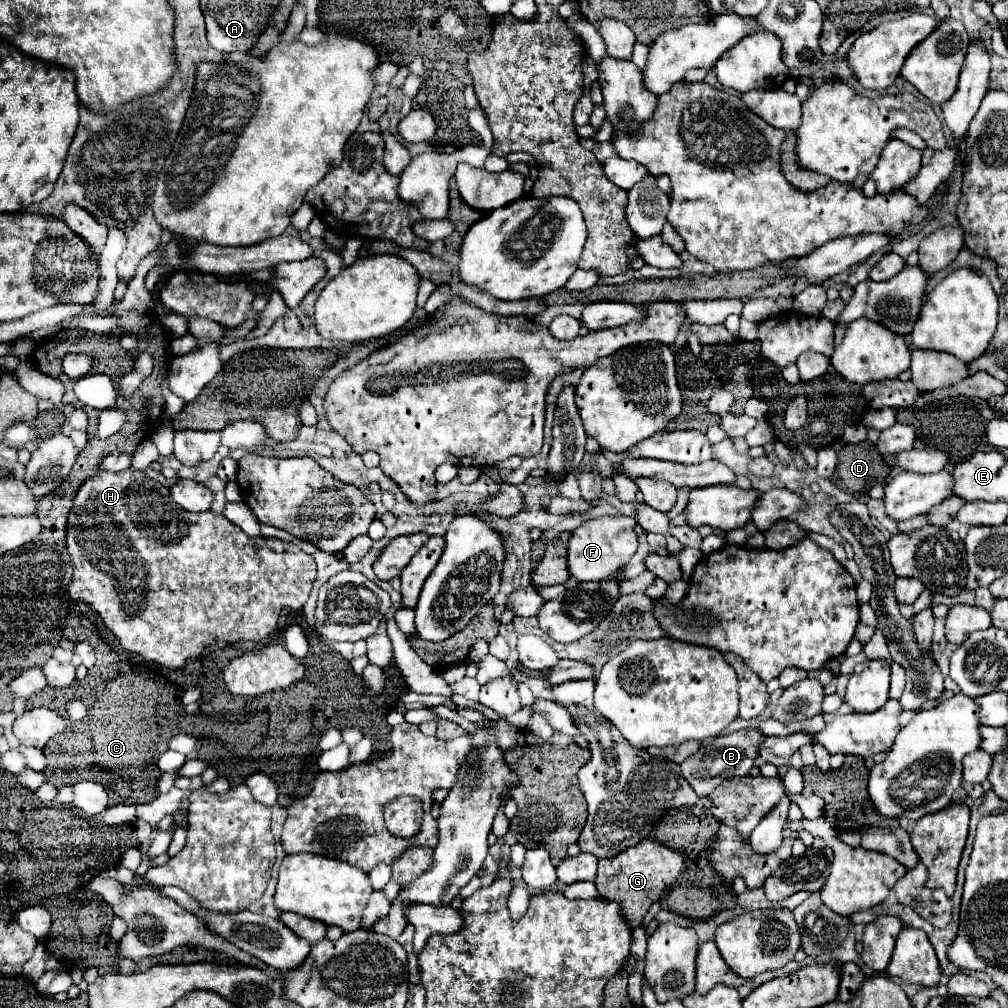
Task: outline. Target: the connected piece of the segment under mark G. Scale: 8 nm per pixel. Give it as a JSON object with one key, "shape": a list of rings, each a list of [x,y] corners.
{"shape":[[[645,839],[639,845],[625,849],[623,853],[611,859],[601,859],[595,885],[599,897],[617,899],[619,903],[625,903],[625,915],[629,915],[629,925],[635,929],[637,925],[641,925],[647,909],[655,901],[659,901],[663,891],[679,877],[681,869],[683,869],[683,857],[679,851],[673,851],[653,839]]]}

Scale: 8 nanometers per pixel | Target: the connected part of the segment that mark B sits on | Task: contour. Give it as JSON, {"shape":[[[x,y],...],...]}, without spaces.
{"shape":[[[741,729],[741,731],[729,733],[729,735],[711,737],[707,741],[703,741],[701,751],[697,751],[693,757],[687,757],[681,763],[681,773],[683,773],[683,777],[689,781],[689,785],[693,787],[693,791],[699,797],[707,797],[707,795],[711,795],[711,791],[723,779],[749,775],[749,771],[755,767],[755,759],[759,755],[759,747],[761,747],[761,743],[765,739],[767,739],[767,735],[763,735],[759,729]]]}

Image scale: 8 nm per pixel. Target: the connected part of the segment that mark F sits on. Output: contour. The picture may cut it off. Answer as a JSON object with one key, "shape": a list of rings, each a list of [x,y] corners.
{"shape":[[[599,517],[585,521],[581,527],[573,531],[573,537],[569,539],[569,575],[573,579],[581,581],[603,581],[609,575],[617,573],[623,565],[629,563],[629,559],[637,551],[637,535],[633,531],[635,519],[631,517]]]}

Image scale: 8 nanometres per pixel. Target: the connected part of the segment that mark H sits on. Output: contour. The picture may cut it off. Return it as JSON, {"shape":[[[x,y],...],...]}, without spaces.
{"shape":[[[121,471],[121,473],[95,475],[81,485],[81,489],[77,491],[77,495],[73,499],[73,507],[71,507],[69,521],[67,521],[67,553],[71,555],[71,561],[73,561],[69,599],[85,601],[95,611],[99,611],[105,627],[117,637],[117,641],[121,643],[121,647],[125,651],[141,655],[143,659],[159,663],[163,667],[179,667],[179,669],[185,667],[185,663],[191,657],[209,655],[211,651],[223,649],[223,647],[237,643],[237,641],[261,643],[265,637],[269,637],[269,633],[273,633],[273,629],[277,627],[279,613],[285,607],[289,611],[299,611],[305,605],[305,601],[311,593],[311,585],[315,581],[315,561],[311,555],[303,553],[297,545],[291,545],[291,543],[285,543],[285,541],[273,539],[273,537],[271,539],[269,537],[249,537],[237,525],[233,525],[223,515],[217,515],[213,511],[189,513],[189,511],[177,507],[177,503],[173,503],[167,485],[155,483],[143,471]]]}

